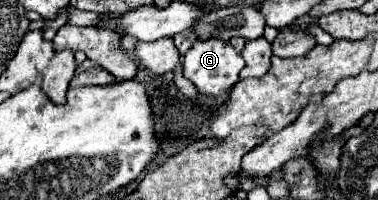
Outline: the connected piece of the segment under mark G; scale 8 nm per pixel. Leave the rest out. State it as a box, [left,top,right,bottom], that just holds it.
[184,38,244,96]

